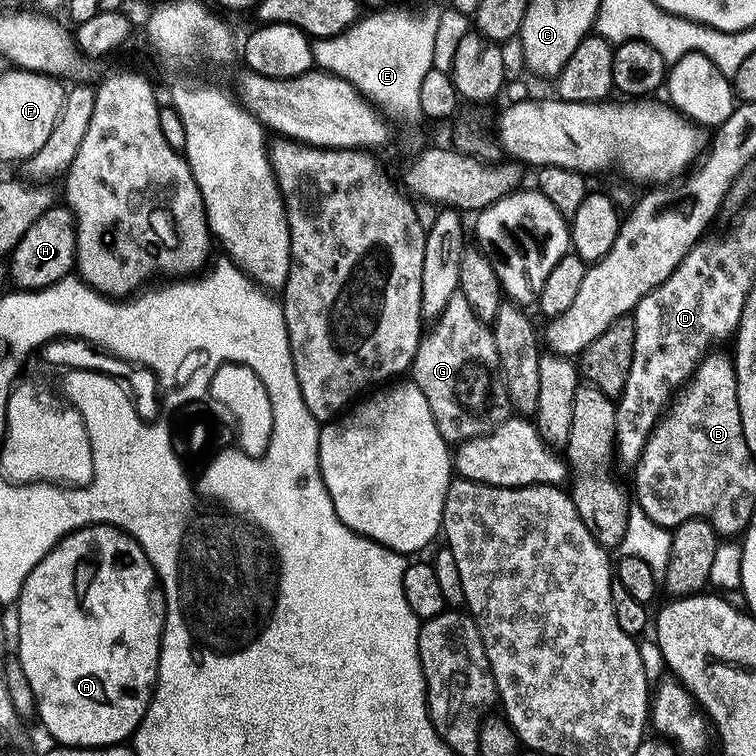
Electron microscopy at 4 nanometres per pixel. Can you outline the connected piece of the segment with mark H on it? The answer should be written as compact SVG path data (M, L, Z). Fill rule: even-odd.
M53 206L45 210L13 246L8 261L8 272L16 283L13 285L25 292L49 288L69 275L76 263L76 219L72 217L72 211L66 206Z

